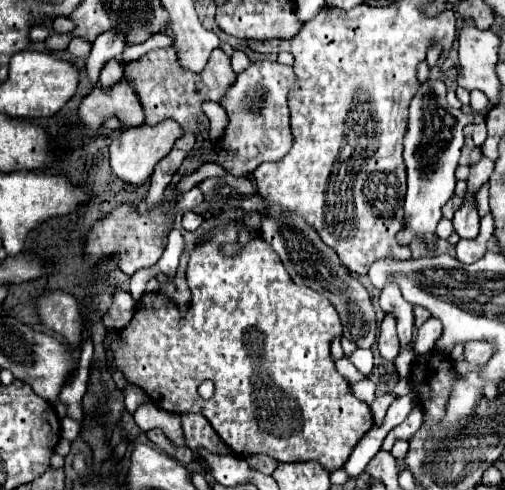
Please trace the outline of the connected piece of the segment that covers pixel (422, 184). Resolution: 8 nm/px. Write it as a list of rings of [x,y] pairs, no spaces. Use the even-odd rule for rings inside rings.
[[[427,80],[421,84],[409,106],[409,128],[405,134],[403,152],[407,166],[403,228],[411,230],[419,238],[425,234],[435,234],[435,228],[441,220],[441,208],[453,196],[455,168],[463,146],[463,126],[471,122],[471,114],[447,106],[445,92],[447,88],[443,80]]]

